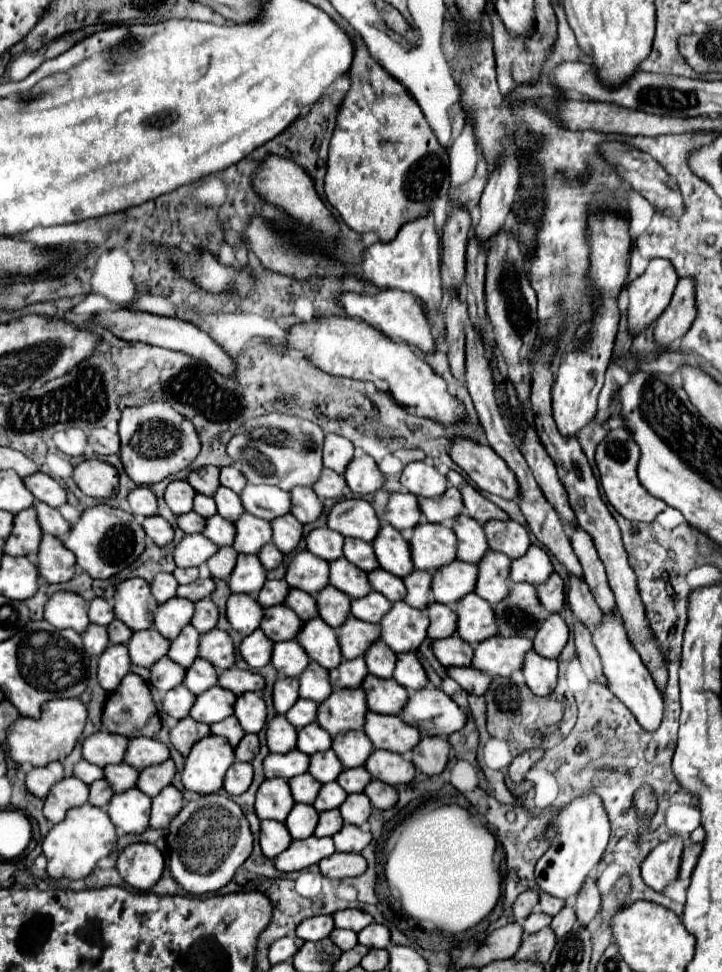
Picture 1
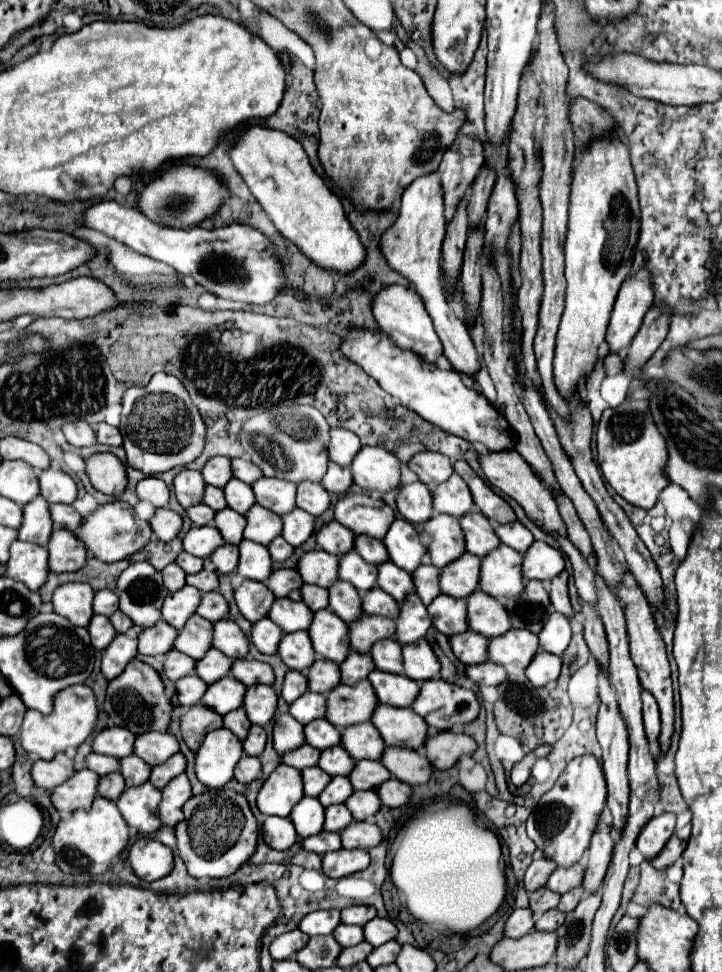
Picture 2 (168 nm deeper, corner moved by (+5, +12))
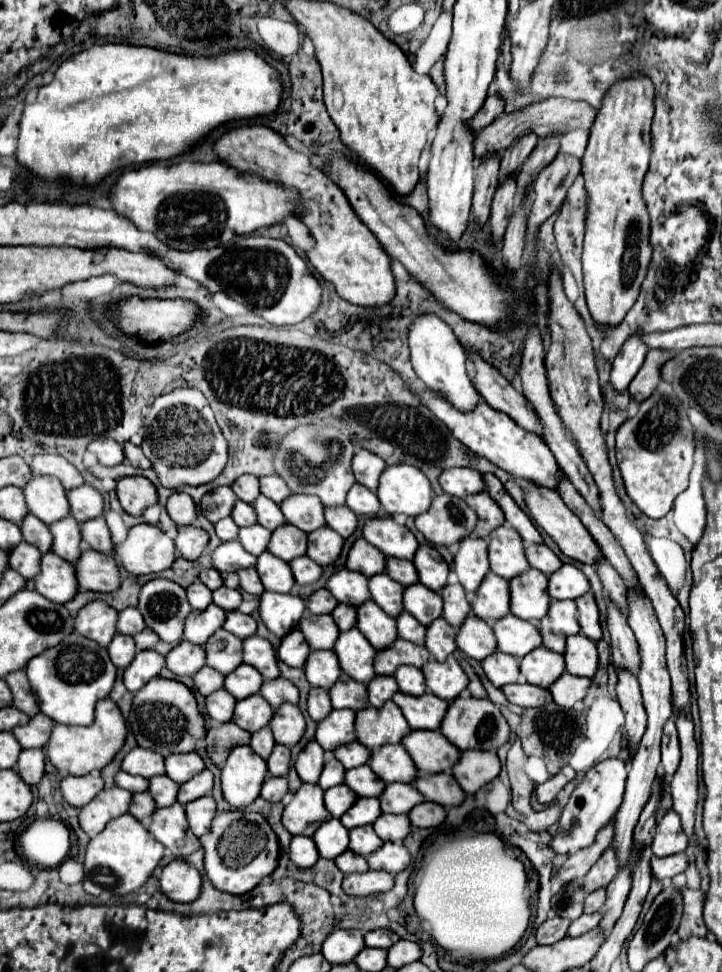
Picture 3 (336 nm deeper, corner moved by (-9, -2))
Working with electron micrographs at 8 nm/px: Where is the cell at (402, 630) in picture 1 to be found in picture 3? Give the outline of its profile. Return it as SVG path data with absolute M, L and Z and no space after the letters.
M443 618L433 620L427 626L425 648L437 662L443 662L457 648L455 646L455 628L451 628L451 624L447 624Z

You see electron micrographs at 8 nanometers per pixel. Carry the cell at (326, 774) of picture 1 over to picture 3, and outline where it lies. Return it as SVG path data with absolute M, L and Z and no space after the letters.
M367 766L351 768L345 772L345 784L357 794L357 796L379 796L383 792L385 782Z

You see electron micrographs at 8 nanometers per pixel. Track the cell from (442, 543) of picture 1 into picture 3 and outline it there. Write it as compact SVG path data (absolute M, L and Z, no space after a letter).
M465 536L459 542L459 550L453 558L453 570L465 588L465 592L475 594L479 588L479 582L489 572L489 560L487 560L487 542L483 538L471 538Z

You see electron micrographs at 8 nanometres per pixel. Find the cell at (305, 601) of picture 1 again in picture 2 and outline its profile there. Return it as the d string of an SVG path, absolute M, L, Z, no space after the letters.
M305 584L305 586L301 588L301 596L303 596L303 602L305 602L313 612L329 606L329 590L327 590L327 588Z

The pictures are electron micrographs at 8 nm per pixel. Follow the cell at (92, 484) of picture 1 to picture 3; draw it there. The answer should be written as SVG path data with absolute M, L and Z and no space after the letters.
M125 476L117 480L117 498L131 516L141 516L145 508L157 504L155 486L143 476Z

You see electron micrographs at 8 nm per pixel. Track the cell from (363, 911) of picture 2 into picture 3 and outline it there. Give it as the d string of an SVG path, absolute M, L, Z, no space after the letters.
M385 928L371 930L371 932L365 934L365 944L371 946L371 948L383 948L383 950L387 950L397 940L399 940L399 936L395 932L391 932L391 930L385 930Z

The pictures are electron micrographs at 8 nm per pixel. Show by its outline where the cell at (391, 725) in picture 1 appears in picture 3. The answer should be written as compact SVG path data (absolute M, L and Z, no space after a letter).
M411 730L403 736L401 744L421 774L451 772L451 766L461 754L461 750L455 750L439 730Z

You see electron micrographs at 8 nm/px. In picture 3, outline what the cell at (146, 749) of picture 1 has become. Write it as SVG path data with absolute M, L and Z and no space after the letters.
M187 752L187 754L171 754L165 758L165 774L177 782L183 784L193 774L199 774L205 768L205 762L197 752Z

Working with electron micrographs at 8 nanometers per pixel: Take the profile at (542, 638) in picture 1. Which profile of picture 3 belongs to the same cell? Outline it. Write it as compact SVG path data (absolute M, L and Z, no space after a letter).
M585 634L567 636L565 648L565 666L567 672L573 676L587 676L591 678L597 670L597 648Z

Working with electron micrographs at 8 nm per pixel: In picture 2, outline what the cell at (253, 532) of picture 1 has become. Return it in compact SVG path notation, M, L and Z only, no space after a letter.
M255 504L247 514L247 528L245 528L245 538L253 540L257 544L271 544L275 536L281 534L281 516Z

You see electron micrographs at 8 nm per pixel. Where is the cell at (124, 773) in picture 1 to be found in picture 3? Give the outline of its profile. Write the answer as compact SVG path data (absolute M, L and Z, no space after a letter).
M167 776L149 778L149 792L155 798L155 804L161 808L171 806L171 802L177 800L177 790L179 790L179 784L175 784Z

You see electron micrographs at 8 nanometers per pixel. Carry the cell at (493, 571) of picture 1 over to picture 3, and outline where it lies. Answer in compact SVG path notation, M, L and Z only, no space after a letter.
M535 568L509 580L511 588L511 614L523 620L539 620L547 614L551 602L547 594L547 576Z

